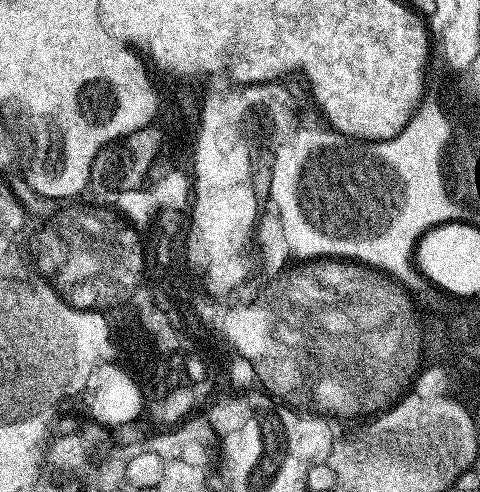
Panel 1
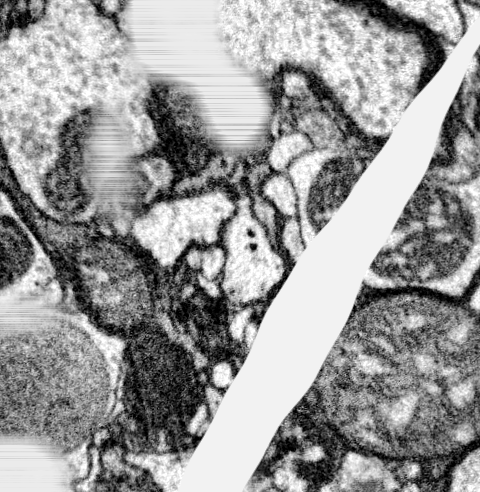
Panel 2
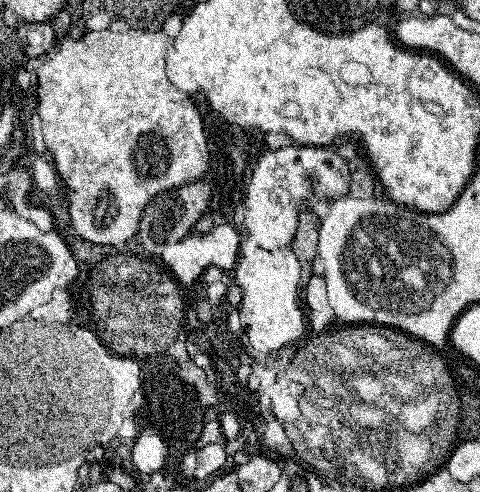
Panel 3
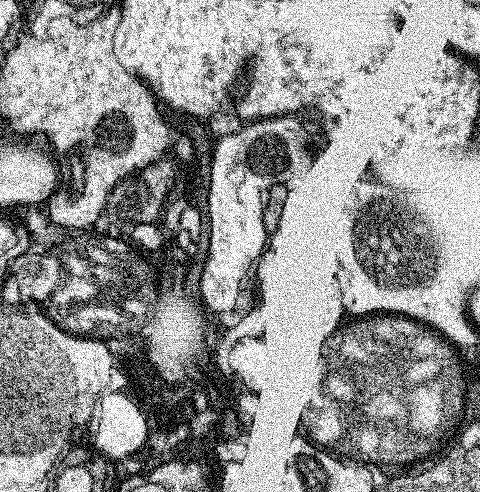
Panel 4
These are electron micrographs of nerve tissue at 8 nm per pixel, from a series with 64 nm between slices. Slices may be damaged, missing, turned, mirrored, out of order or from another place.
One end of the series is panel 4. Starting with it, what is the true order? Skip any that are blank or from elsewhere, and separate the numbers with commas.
4, 1, 3, 2

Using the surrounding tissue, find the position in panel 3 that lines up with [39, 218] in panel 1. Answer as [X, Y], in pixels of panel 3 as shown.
[84, 264]

